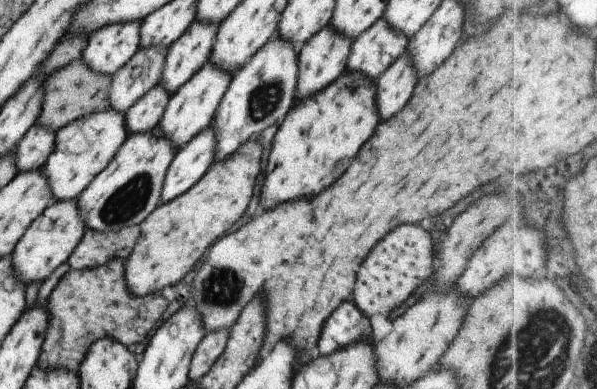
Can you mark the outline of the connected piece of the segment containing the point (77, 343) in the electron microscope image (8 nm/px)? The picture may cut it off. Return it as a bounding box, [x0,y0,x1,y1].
[37,259,167,372]

